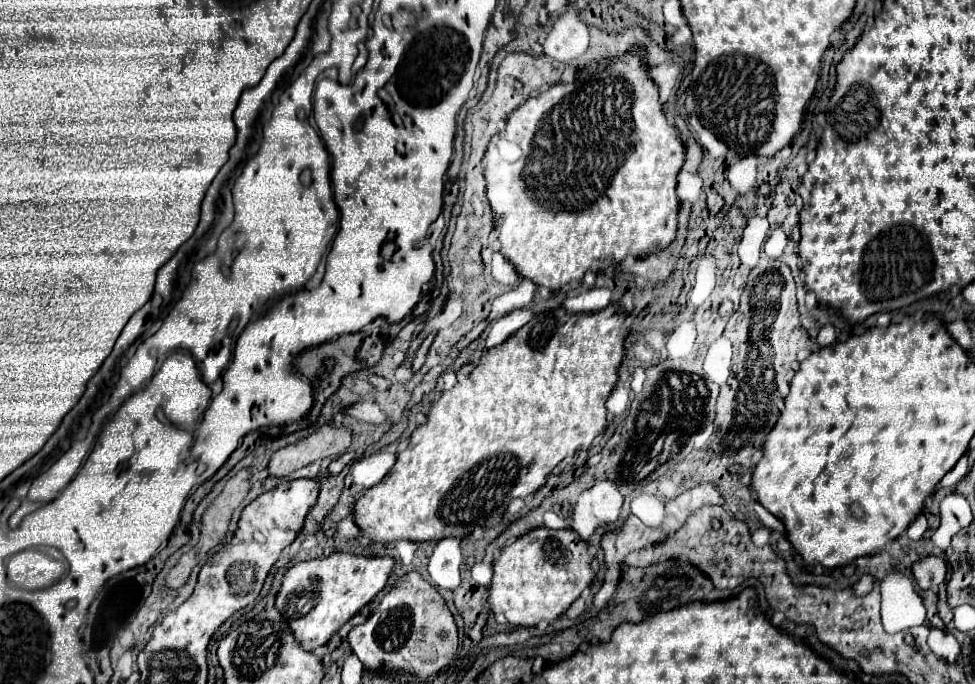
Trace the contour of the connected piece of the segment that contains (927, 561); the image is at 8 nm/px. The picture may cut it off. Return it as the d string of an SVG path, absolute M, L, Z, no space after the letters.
M925 557L911 567L911 573L921 589L937 591L937 587L945 581L947 565L941 557Z

